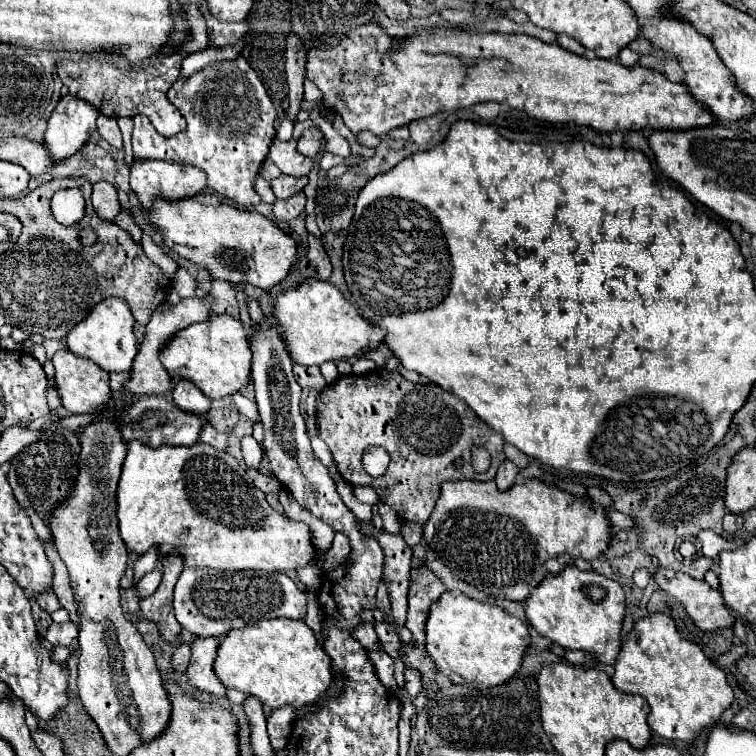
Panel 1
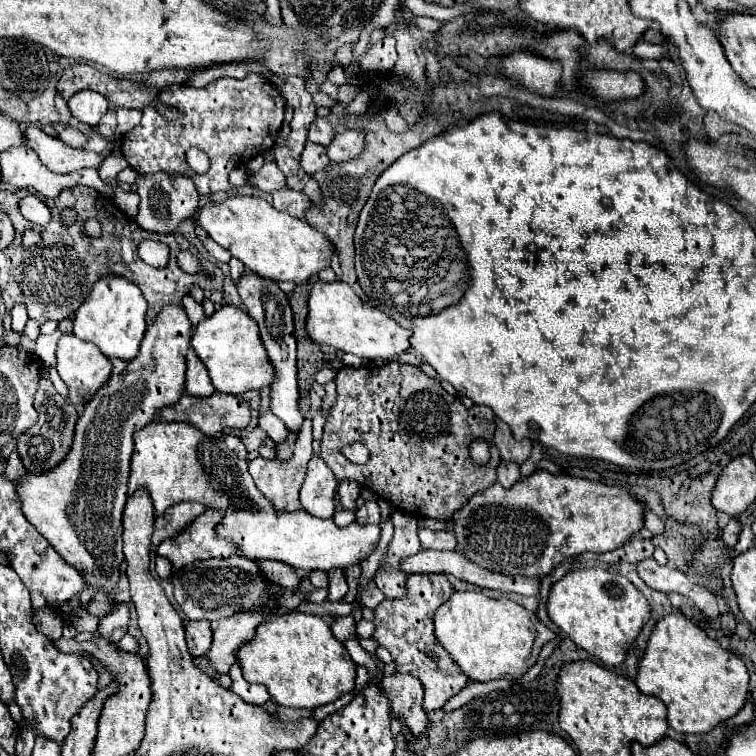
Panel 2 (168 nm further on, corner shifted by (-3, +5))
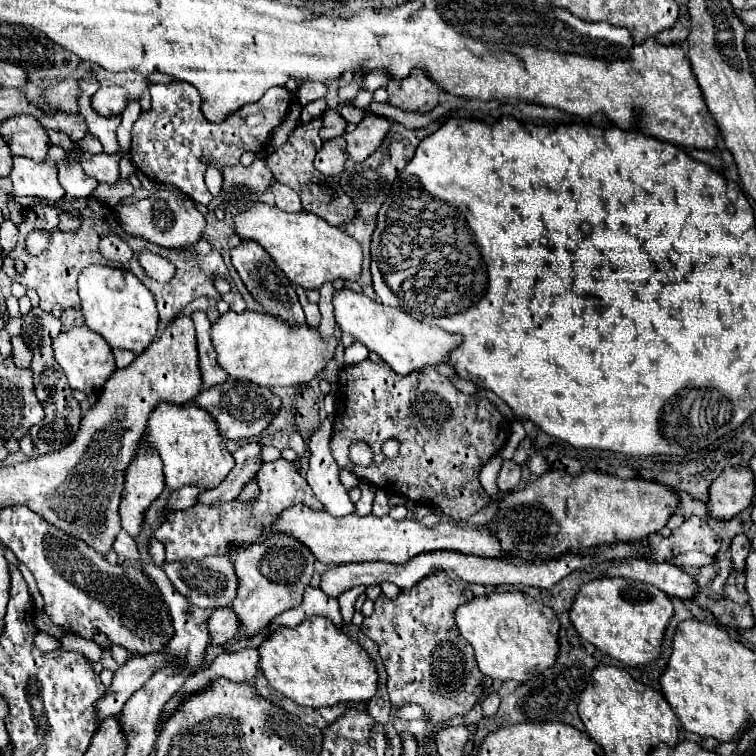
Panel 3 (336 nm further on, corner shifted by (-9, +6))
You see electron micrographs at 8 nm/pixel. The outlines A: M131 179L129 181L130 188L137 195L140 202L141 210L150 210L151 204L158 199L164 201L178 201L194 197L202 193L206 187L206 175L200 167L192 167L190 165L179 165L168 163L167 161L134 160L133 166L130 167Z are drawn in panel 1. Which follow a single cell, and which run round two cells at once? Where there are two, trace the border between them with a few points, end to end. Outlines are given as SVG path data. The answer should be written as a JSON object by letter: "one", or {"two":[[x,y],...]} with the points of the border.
{"A":"one"}

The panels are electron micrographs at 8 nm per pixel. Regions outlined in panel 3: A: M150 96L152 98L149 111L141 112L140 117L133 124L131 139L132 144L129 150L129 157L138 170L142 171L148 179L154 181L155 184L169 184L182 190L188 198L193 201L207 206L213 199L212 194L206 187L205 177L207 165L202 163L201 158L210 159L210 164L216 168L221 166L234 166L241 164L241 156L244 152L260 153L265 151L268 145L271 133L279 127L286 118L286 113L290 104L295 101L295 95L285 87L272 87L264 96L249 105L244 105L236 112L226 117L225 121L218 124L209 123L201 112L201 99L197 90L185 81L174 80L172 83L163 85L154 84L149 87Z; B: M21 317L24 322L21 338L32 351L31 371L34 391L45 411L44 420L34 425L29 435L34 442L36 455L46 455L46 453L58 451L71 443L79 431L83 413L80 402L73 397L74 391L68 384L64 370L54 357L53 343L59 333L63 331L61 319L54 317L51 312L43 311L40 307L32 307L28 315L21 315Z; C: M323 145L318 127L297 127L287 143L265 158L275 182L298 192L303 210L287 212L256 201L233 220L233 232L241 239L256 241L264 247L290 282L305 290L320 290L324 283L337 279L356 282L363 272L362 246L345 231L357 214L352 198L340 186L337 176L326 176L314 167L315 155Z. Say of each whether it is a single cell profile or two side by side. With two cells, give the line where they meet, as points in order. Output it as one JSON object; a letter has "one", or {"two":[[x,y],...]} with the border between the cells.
{"A":"one","B":"one","C":{"two":[[303,210],[313,212],[330,224],[344,229]]}}

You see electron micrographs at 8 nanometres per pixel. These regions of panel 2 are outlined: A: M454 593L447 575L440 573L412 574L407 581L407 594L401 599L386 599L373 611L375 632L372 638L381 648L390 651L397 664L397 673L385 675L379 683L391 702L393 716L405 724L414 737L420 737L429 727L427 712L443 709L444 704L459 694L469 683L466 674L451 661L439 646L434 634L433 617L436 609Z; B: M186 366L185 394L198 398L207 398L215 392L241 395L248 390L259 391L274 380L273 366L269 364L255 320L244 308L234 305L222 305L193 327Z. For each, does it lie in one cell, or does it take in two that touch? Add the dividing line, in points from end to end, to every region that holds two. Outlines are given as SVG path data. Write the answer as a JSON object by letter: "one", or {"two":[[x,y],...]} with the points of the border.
{"A":{"two":[[397,673],[409,673],[419,679],[423,688],[422,706],[427,711]]},"B":{"two":[[190,347],[194,355],[206,368],[206,373],[215,391]]}}

